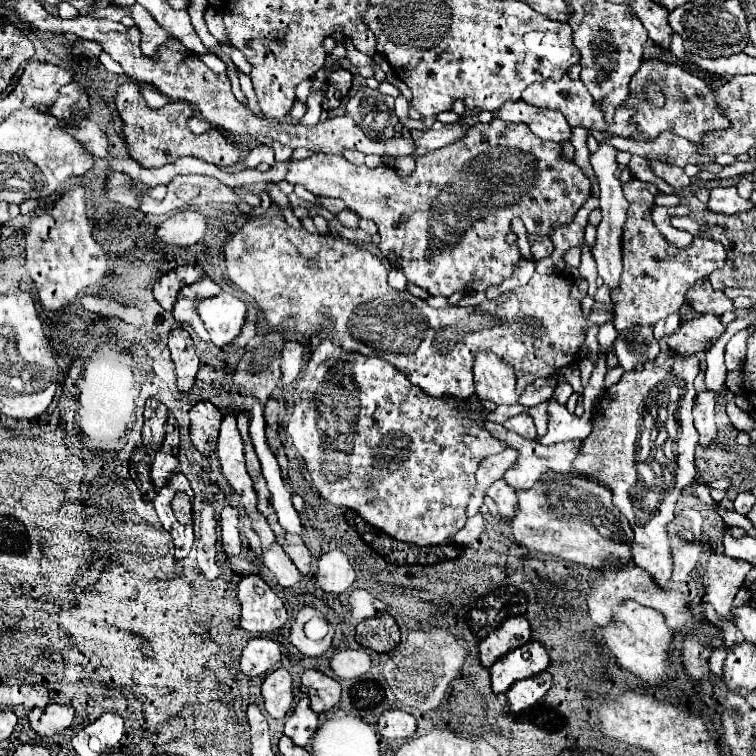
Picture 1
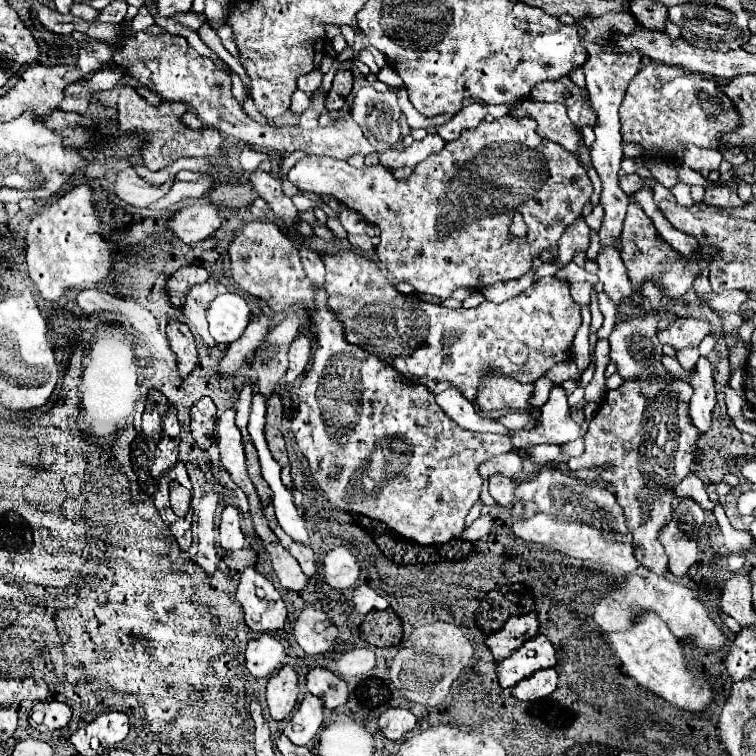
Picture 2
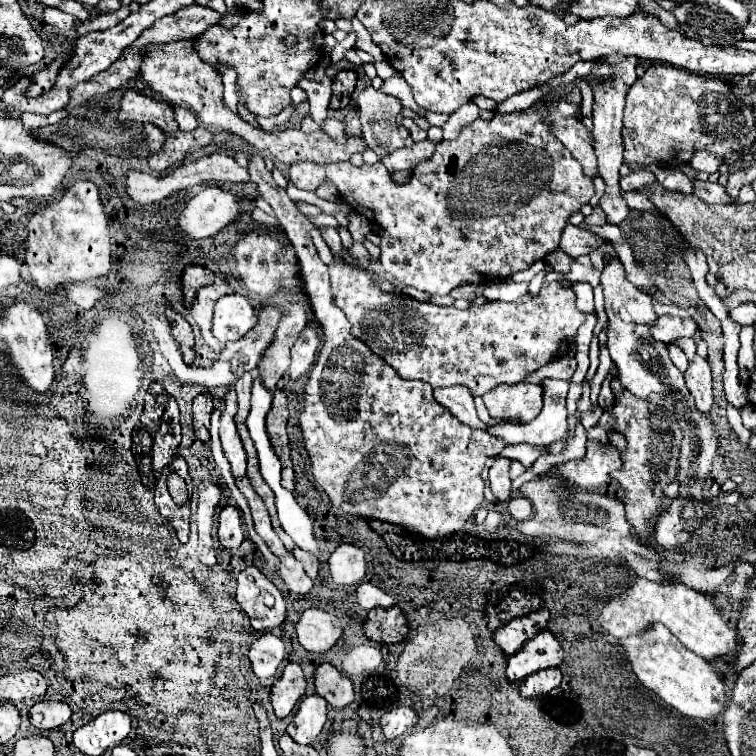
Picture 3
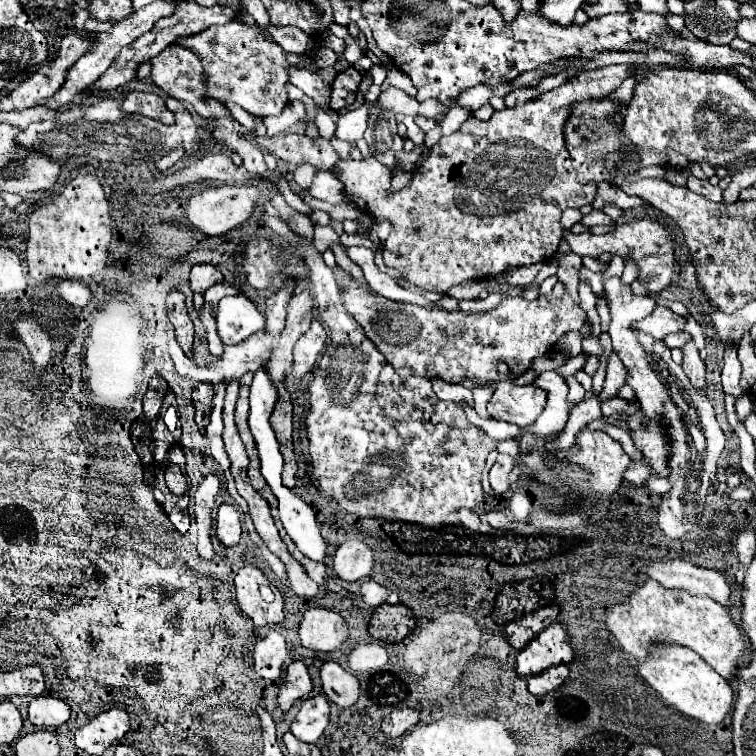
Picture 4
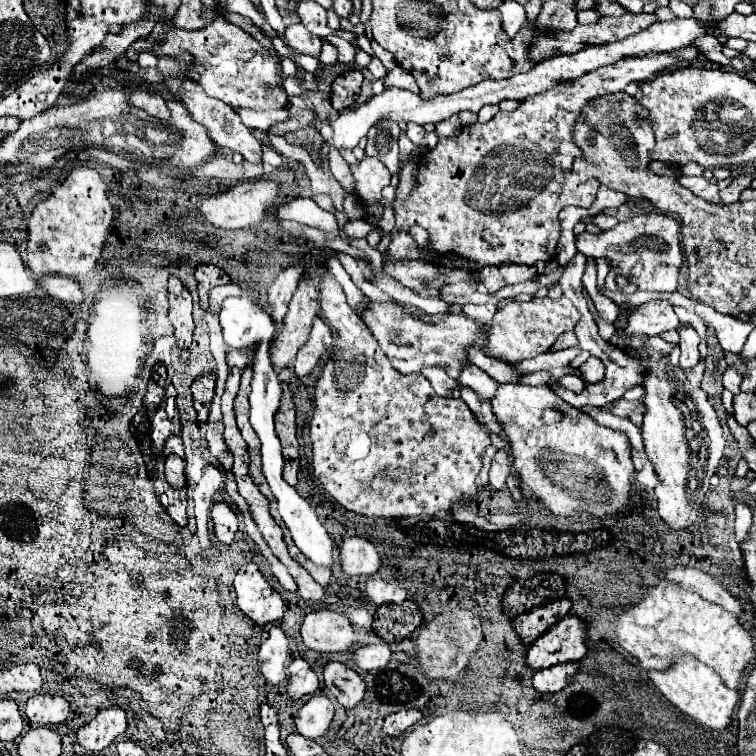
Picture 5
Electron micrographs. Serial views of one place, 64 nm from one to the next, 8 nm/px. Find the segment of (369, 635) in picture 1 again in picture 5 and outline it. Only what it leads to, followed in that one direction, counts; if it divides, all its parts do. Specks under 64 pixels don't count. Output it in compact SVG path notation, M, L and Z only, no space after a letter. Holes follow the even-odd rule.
M412 600L402 604L382 604L372 622L374 634L384 642L400 642L410 636L422 624L422 614Z

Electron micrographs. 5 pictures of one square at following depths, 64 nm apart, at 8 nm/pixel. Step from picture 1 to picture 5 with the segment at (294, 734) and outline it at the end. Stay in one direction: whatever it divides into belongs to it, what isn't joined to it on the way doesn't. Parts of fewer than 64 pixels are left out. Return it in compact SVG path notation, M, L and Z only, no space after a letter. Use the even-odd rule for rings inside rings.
M314 694L296 714L294 720L296 732L308 740L316 740L328 730L332 716L334 716L334 706L328 700L328 696Z

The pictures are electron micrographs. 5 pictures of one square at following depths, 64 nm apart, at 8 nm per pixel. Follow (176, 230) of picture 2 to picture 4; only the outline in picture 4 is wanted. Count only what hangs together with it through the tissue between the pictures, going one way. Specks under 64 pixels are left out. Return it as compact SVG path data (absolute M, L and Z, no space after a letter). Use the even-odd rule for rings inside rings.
M248 184L248 186L212 186L212 188L206 188L206 190L194 194L188 200L186 226L204 234L204 236L224 234L232 228L242 226L250 218L256 198L258 198L258 186L252 186L252 184Z

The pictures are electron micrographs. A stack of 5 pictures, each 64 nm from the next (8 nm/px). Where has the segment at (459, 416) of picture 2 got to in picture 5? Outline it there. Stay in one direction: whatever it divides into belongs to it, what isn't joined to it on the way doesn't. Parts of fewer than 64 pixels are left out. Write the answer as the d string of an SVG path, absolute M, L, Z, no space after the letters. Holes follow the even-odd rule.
M424 368L424 376L430 380L434 392L442 398L460 398L460 384L452 380L442 368Z

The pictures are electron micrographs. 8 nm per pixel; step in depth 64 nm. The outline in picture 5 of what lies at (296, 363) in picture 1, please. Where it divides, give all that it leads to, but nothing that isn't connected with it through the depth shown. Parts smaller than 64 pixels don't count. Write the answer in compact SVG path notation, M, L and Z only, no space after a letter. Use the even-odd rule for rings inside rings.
M316 316L314 324L312 324L312 332L306 340L306 344L300 346L298 354L296 354L296 376L302 378L306 374L310 374L314 370L314 366L326 358L330 346L332 346L334 338L332 338L332 332L330 328L324 324L322 318Z

